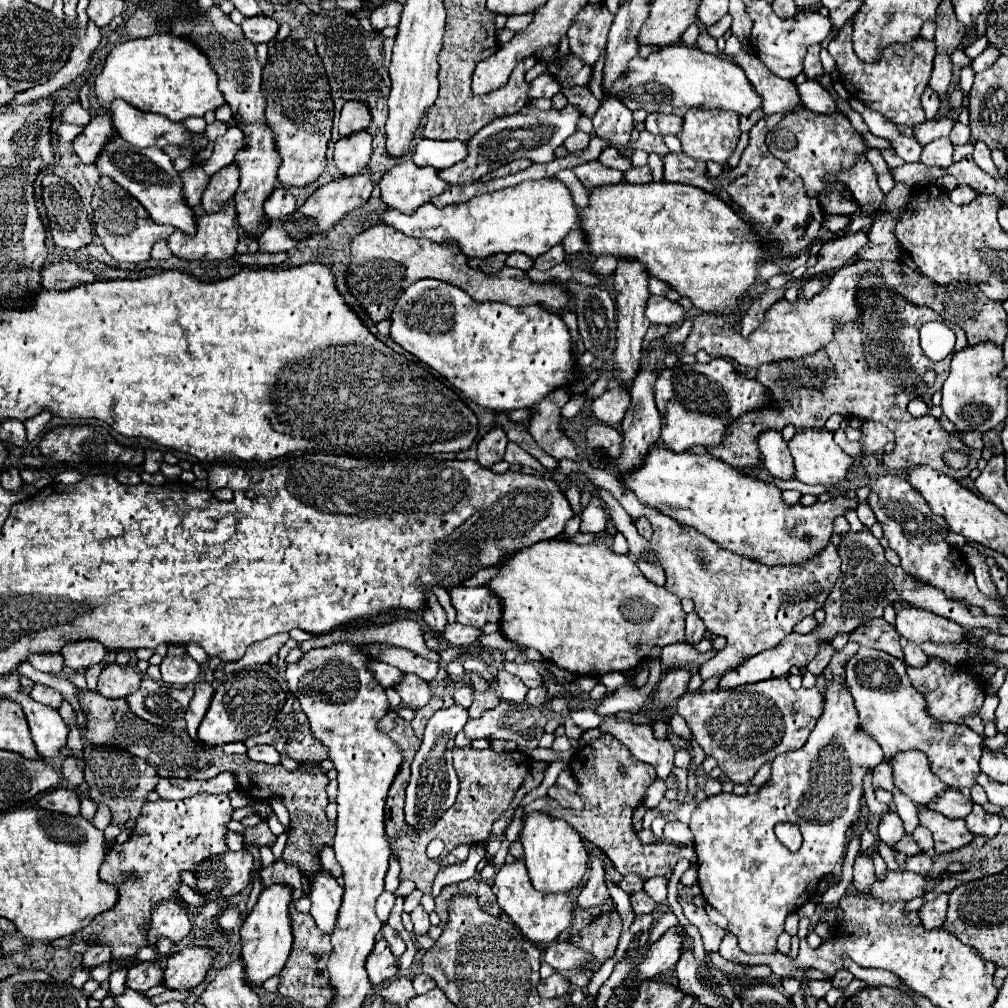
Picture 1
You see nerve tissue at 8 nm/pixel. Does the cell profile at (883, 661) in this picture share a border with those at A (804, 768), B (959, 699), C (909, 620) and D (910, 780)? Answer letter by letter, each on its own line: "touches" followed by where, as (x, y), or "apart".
A: touches (858, 720)
B: touches (926, 701)
C: apart
D: touches (928, 762)

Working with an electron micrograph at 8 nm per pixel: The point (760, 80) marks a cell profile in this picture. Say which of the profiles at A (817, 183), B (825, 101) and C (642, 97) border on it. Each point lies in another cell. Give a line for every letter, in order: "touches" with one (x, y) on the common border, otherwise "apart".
A: touches (794, 110)
B: touches (799, 96)
C: touches (750, 82)

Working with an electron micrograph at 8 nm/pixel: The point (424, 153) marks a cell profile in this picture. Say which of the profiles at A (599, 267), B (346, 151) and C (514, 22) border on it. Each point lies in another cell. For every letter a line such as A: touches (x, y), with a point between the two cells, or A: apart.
A: apart
B: apart
C: apart

